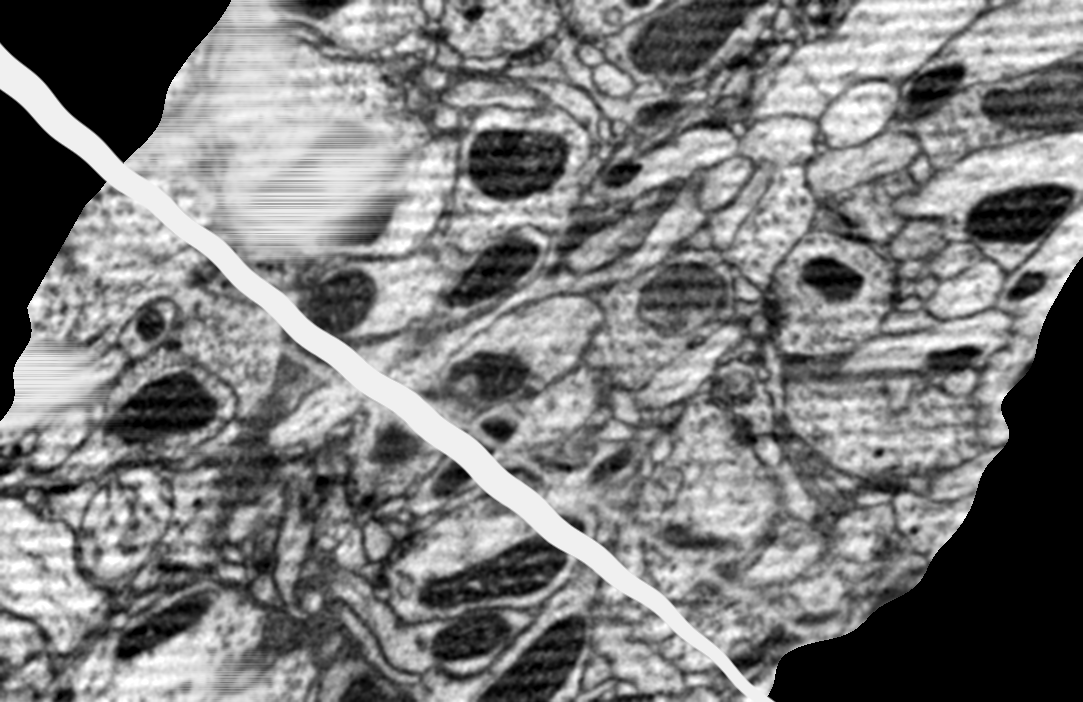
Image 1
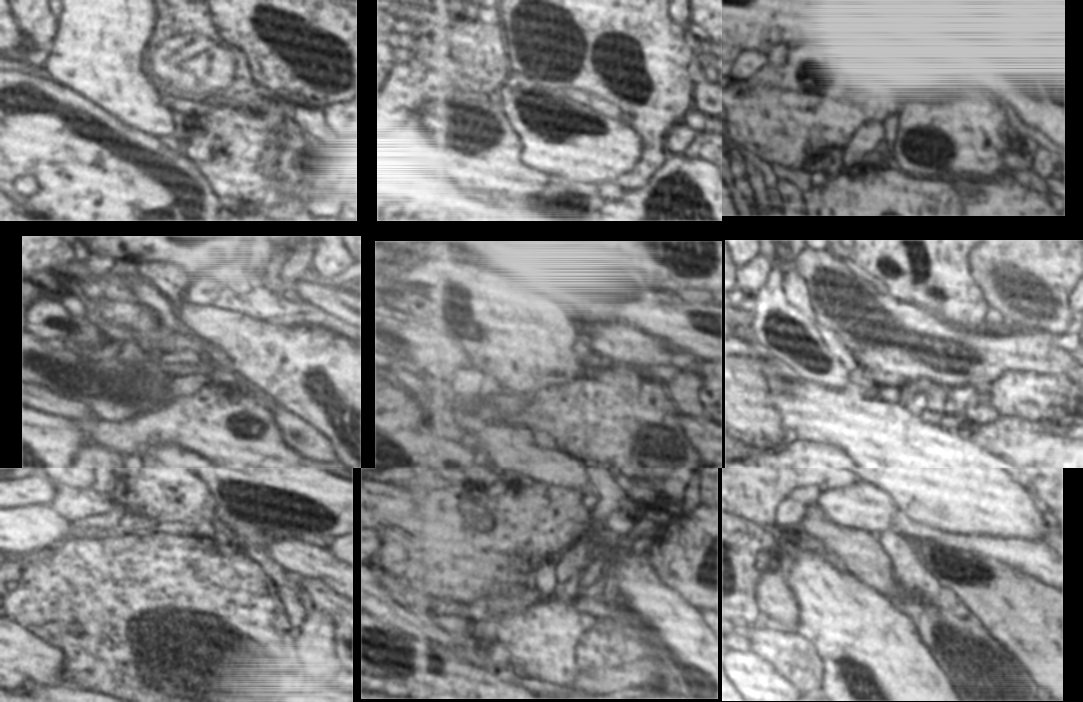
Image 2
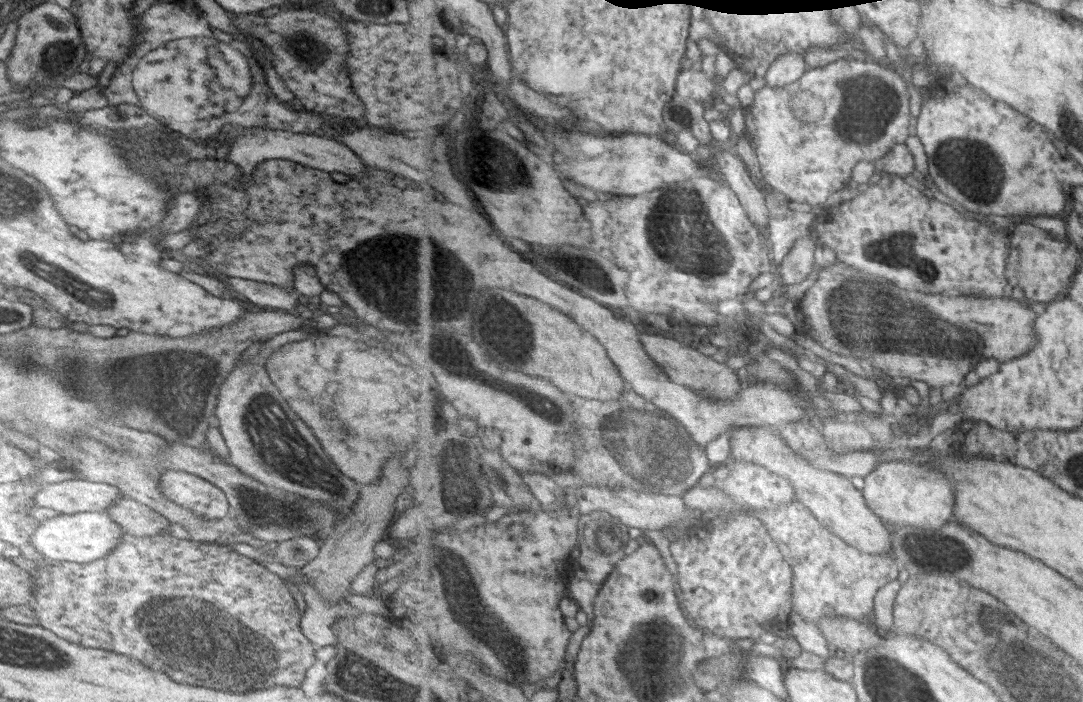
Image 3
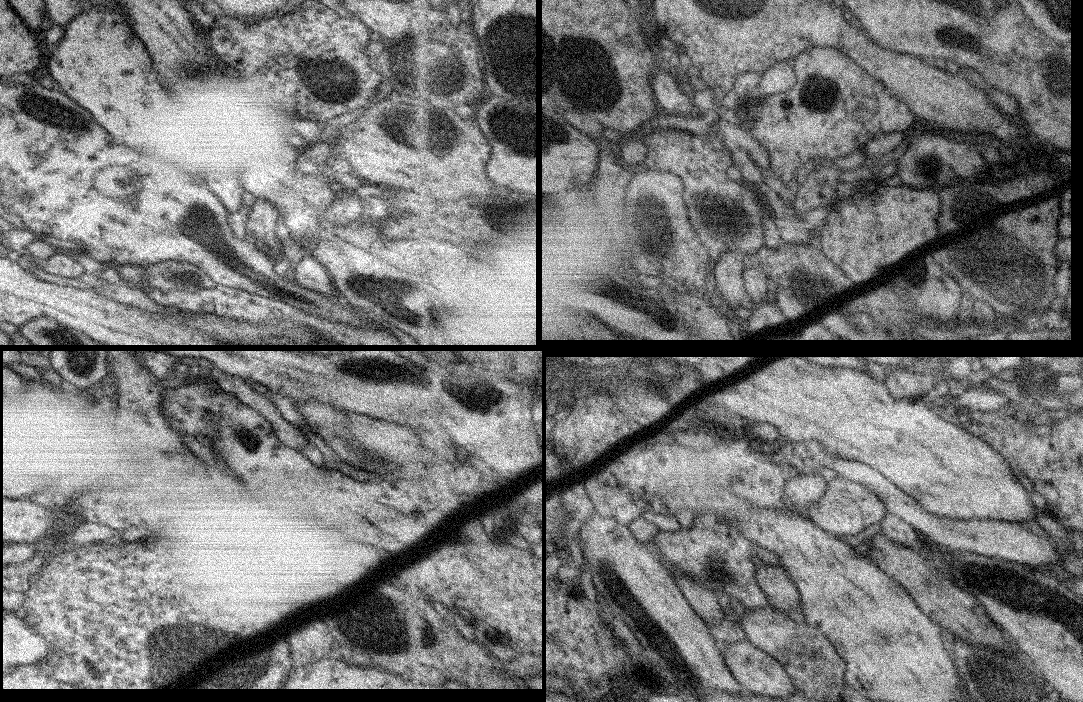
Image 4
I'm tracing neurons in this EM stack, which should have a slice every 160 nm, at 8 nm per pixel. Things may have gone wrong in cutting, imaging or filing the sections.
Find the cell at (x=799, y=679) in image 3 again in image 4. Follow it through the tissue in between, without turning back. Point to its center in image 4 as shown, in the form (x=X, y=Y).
(x=758, y=673)

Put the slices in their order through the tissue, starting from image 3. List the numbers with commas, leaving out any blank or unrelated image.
3, 1, 2, 4

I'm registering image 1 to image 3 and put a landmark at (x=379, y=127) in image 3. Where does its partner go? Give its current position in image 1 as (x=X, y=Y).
(x=261, y=386)

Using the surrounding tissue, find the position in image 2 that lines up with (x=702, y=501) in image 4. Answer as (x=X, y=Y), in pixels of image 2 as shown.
(x=702, y=505)

